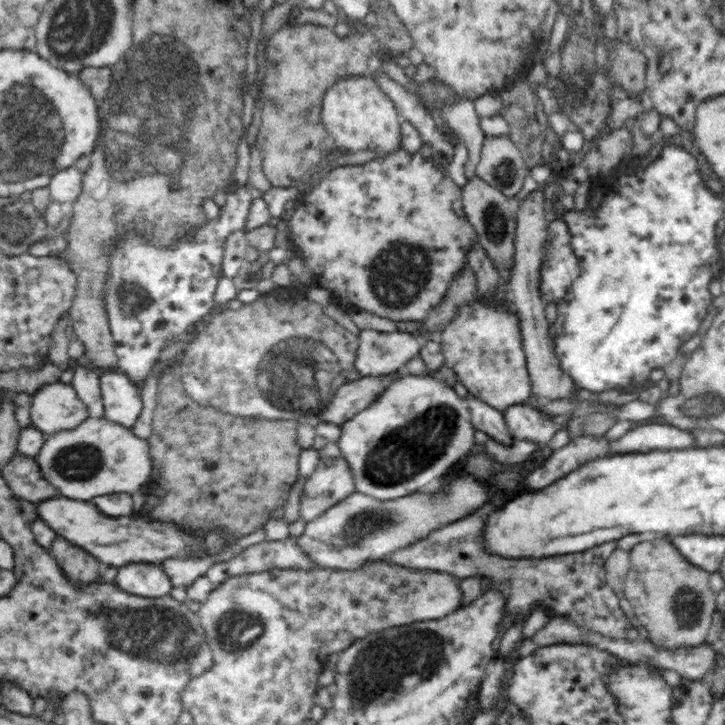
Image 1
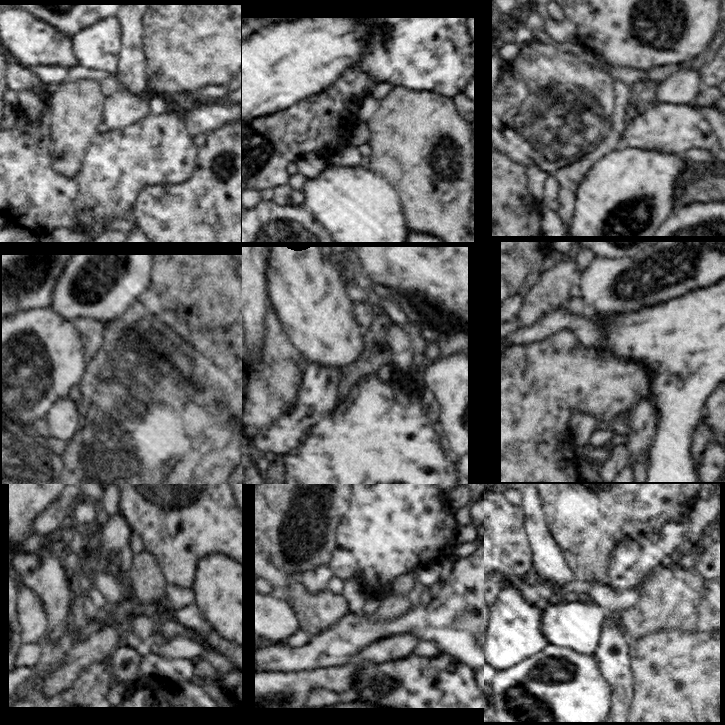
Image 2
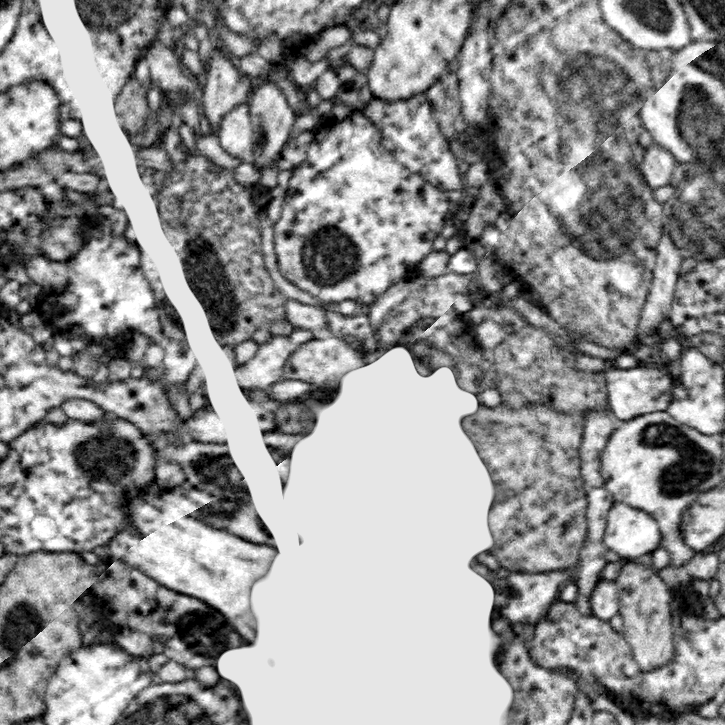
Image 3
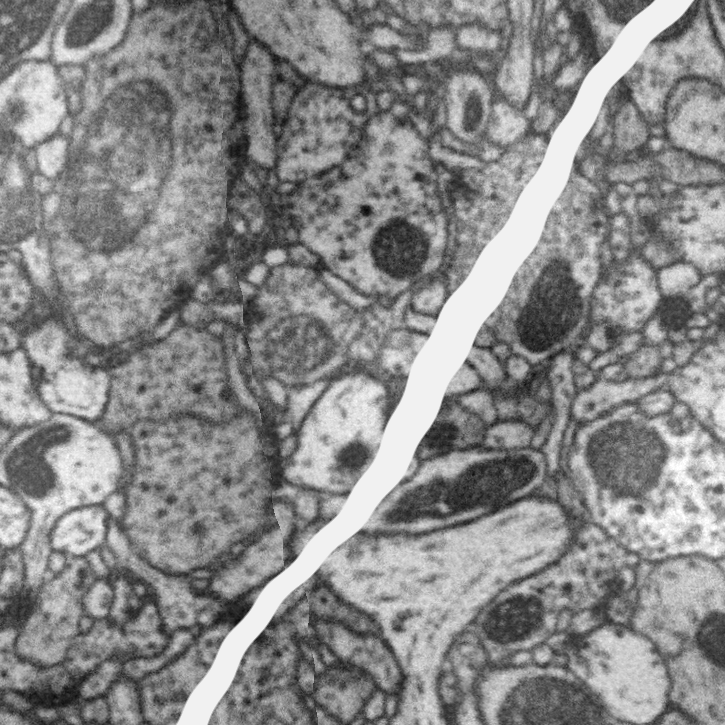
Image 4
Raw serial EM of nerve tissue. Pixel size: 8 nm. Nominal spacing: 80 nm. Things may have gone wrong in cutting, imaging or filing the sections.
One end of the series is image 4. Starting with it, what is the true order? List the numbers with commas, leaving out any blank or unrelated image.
4, 3, 2, 1

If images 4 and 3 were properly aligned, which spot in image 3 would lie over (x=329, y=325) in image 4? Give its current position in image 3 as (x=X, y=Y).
(x=402, y=332)

